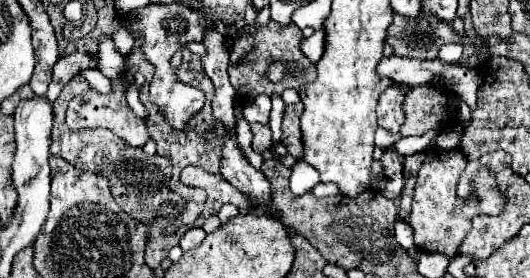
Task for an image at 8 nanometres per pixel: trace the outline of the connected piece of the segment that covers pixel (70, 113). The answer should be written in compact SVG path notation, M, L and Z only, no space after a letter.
M121 78L113 80L111 96L103 96L103 94L97 94L95 90L89 90L89 92L73 98L67 108L67 126L73 130L77 130L77 128L109 128L115 136L119 136L121 140L125 140L129 146L135 146L135 148L143 148L145 142L149 140L143 118L135 116L133 110L127 106L127 100L123 96Z

